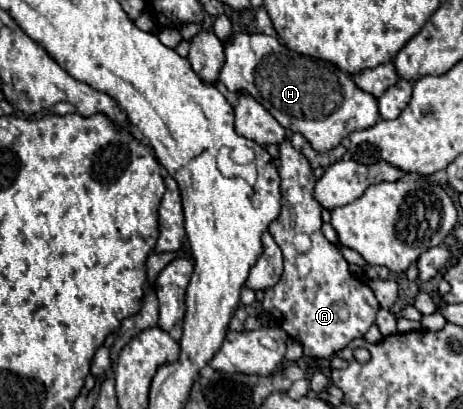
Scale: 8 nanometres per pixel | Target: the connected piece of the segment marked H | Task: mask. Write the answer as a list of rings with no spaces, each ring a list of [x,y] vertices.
[[[236,31],[230,35],[224,43],[224,65],[218,81],[232,93],[244,91],[254,97],[282,127],[302,133],[320,153],[338,147],[352,131],[368,129],[380,119],[376,97],[358,89],[348,73],[324,59],[300,55],[264,33]]]

